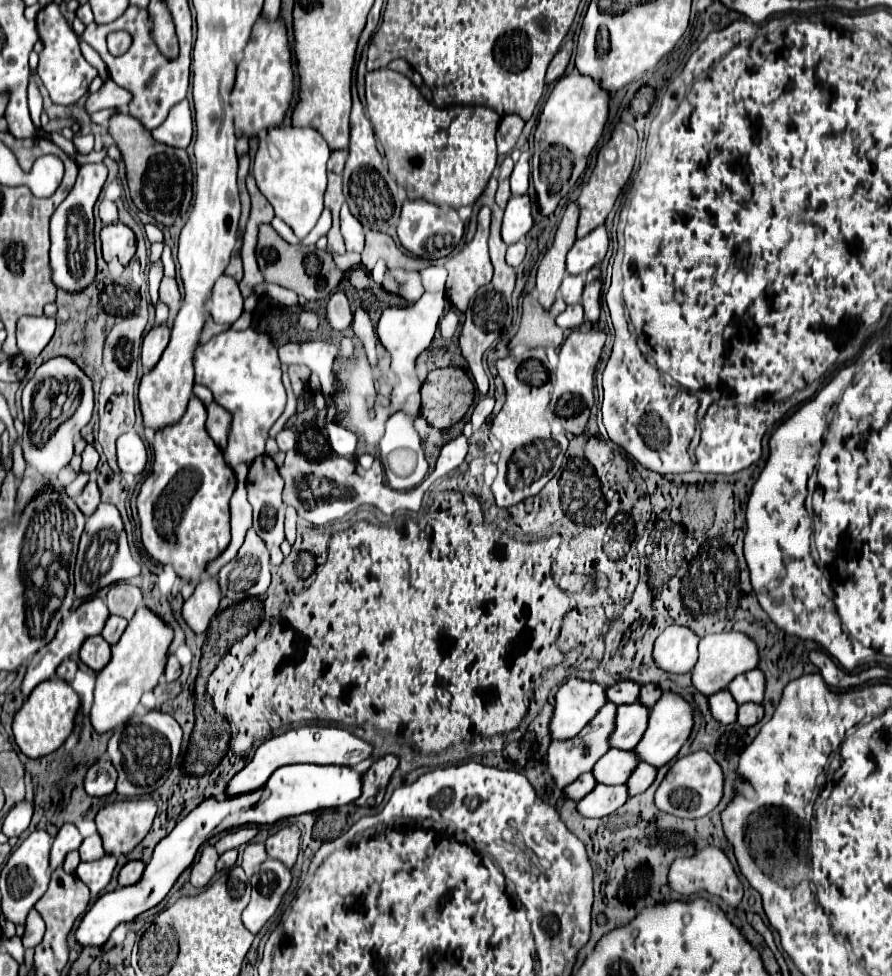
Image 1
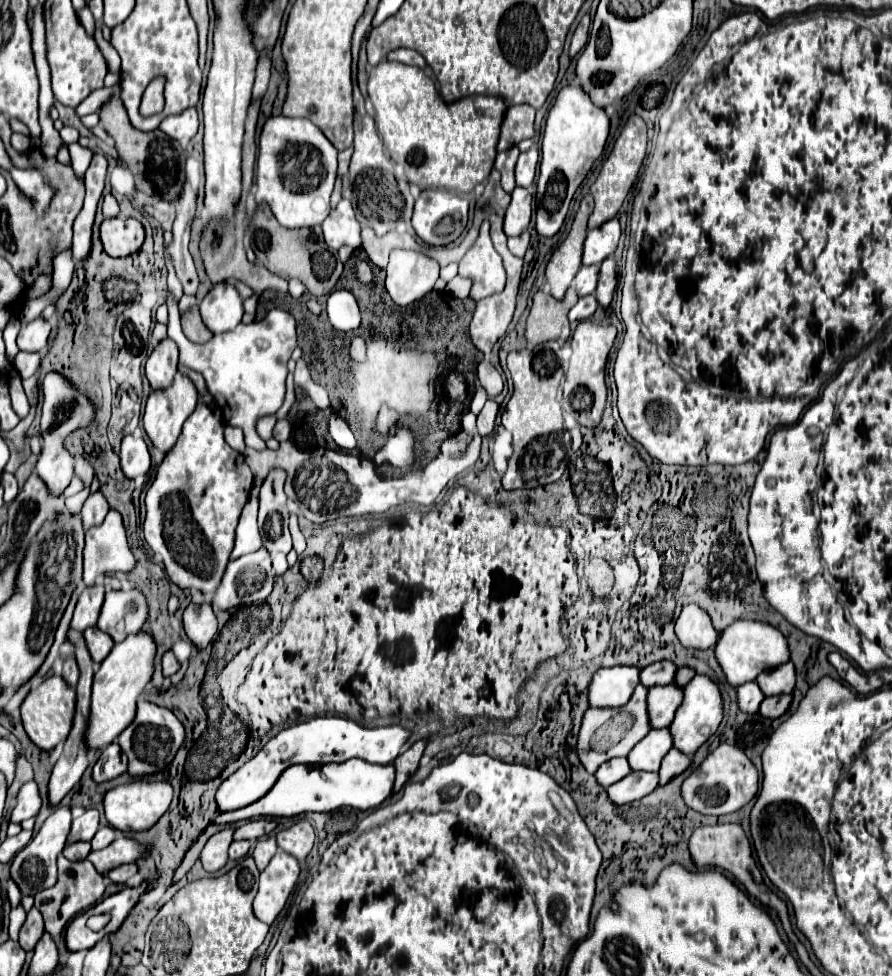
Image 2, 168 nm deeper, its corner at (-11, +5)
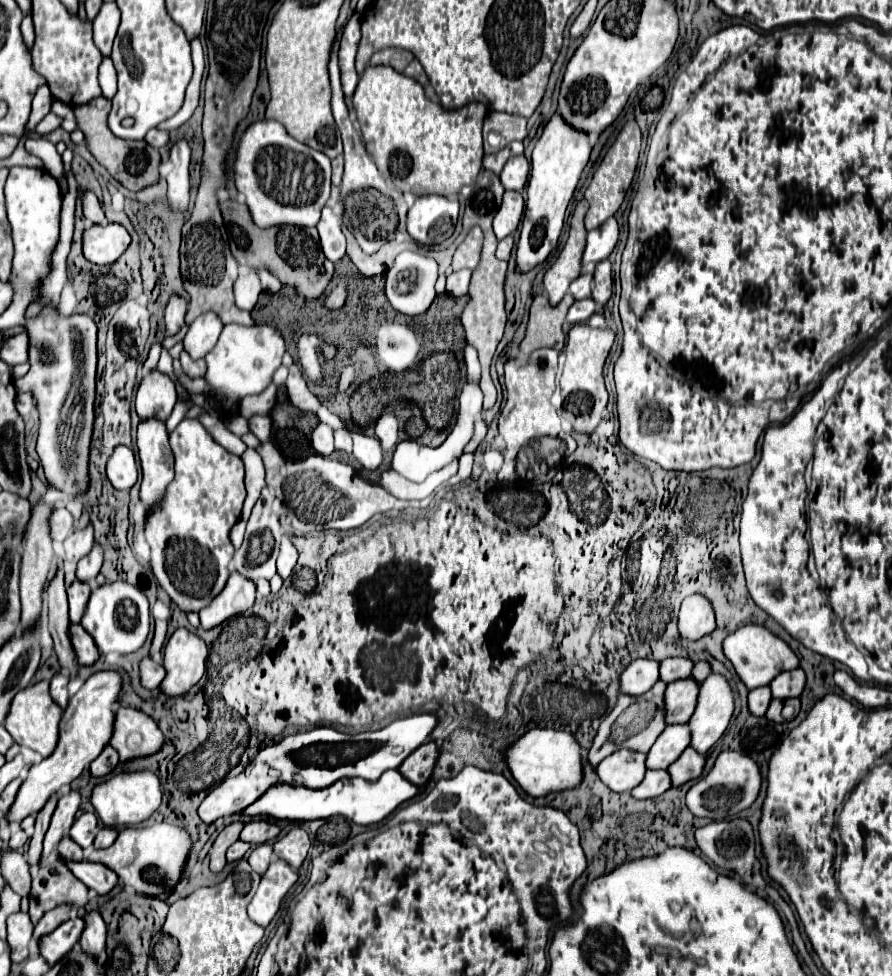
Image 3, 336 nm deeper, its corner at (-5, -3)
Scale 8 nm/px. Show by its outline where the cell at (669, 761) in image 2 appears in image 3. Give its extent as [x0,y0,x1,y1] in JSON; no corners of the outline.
[669,748,705,786]

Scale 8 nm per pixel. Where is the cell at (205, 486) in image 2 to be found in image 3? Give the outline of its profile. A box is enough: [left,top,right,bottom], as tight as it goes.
[143,420,245,612]

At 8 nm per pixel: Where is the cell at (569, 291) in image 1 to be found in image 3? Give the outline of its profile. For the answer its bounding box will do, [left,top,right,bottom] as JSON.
[571,274,593,300]

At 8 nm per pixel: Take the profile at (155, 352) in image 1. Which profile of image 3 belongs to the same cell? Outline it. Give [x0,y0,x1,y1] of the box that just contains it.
[135,368,177,420]

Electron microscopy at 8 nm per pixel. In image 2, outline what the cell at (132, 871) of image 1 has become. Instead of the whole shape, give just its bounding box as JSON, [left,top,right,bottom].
[105,864,137,884]

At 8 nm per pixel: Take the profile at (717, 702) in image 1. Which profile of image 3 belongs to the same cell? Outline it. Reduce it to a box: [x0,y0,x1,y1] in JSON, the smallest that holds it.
[749,686,771,716]

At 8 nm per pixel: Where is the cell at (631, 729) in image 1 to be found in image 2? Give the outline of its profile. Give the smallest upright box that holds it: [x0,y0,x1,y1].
[649,684,683,728]

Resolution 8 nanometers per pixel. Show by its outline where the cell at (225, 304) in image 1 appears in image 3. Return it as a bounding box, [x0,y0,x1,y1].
[183,312,221,360]

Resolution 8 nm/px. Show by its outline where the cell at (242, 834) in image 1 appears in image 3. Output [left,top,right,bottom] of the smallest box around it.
[239,820,281,846]

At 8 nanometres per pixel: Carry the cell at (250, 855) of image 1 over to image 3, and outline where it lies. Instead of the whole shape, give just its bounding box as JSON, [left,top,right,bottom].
[249,842,273,874]

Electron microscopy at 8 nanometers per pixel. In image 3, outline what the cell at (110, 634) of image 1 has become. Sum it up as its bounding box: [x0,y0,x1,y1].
[81,580,149,654]

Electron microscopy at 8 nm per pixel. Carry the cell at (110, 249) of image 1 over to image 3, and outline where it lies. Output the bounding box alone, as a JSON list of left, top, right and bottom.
[83,224,131,264]

